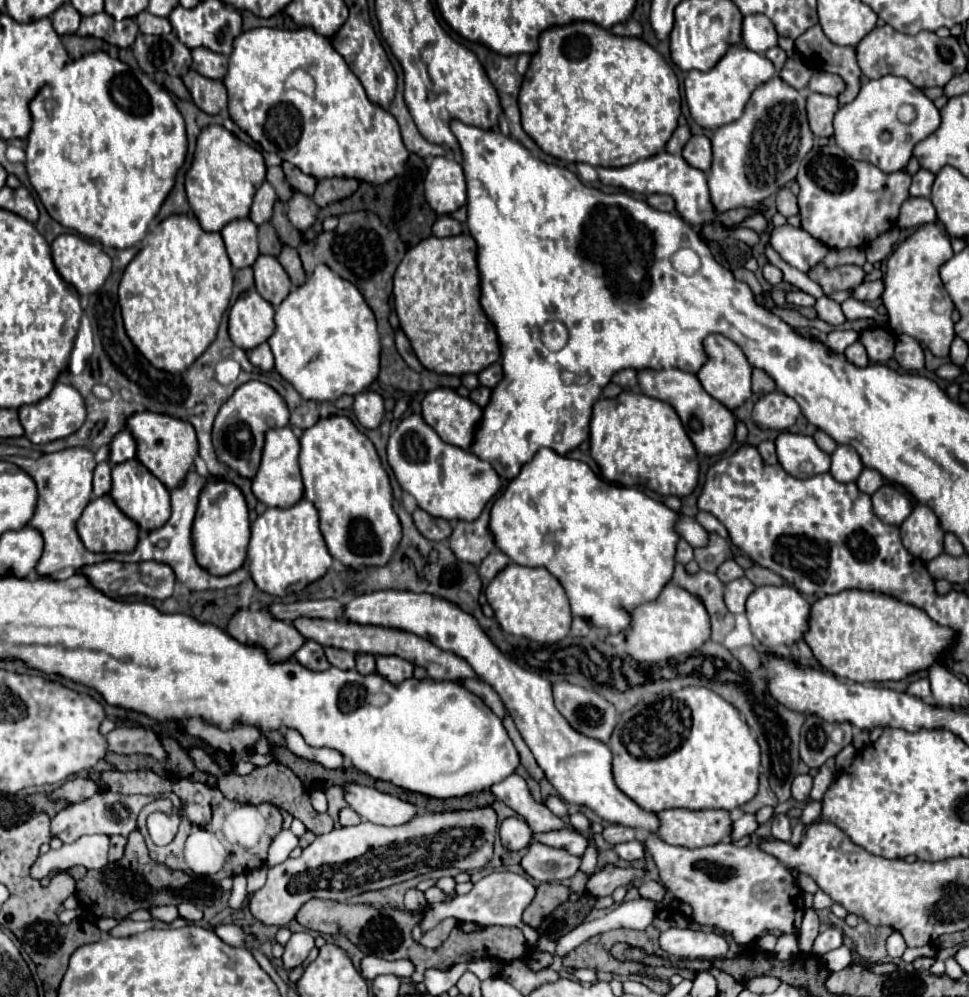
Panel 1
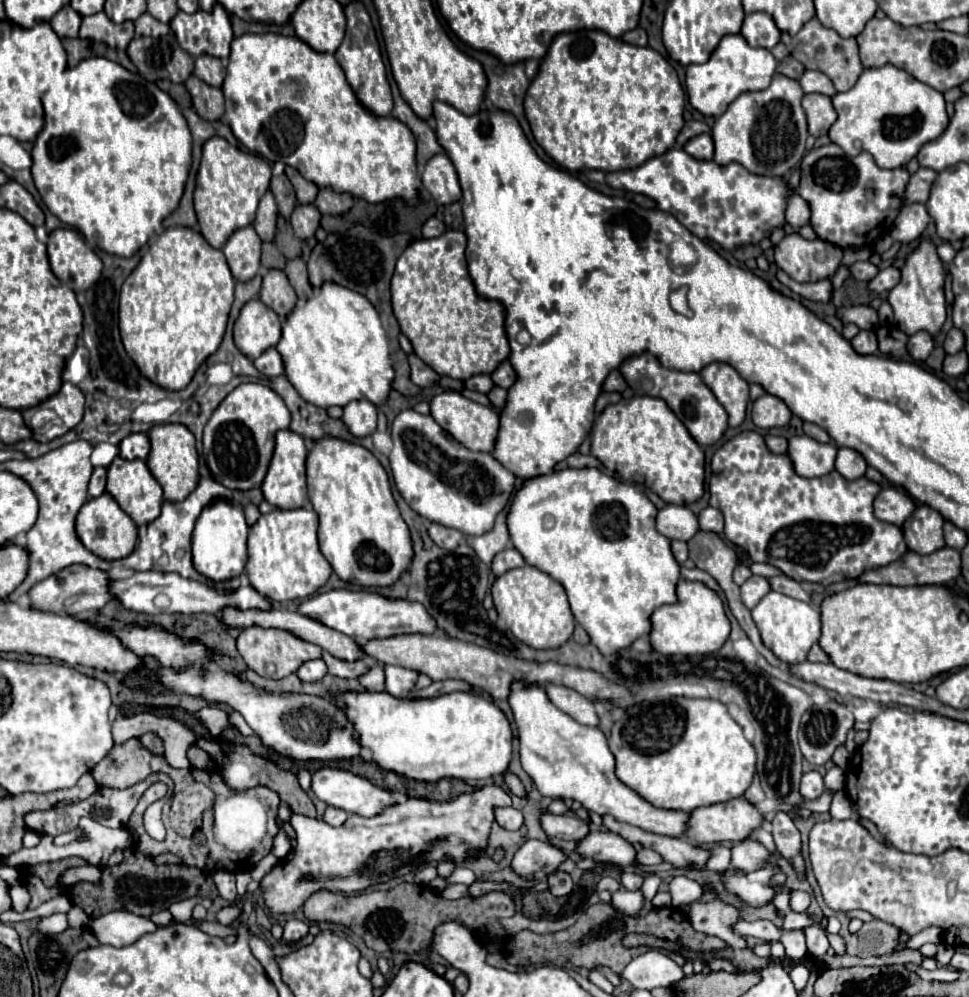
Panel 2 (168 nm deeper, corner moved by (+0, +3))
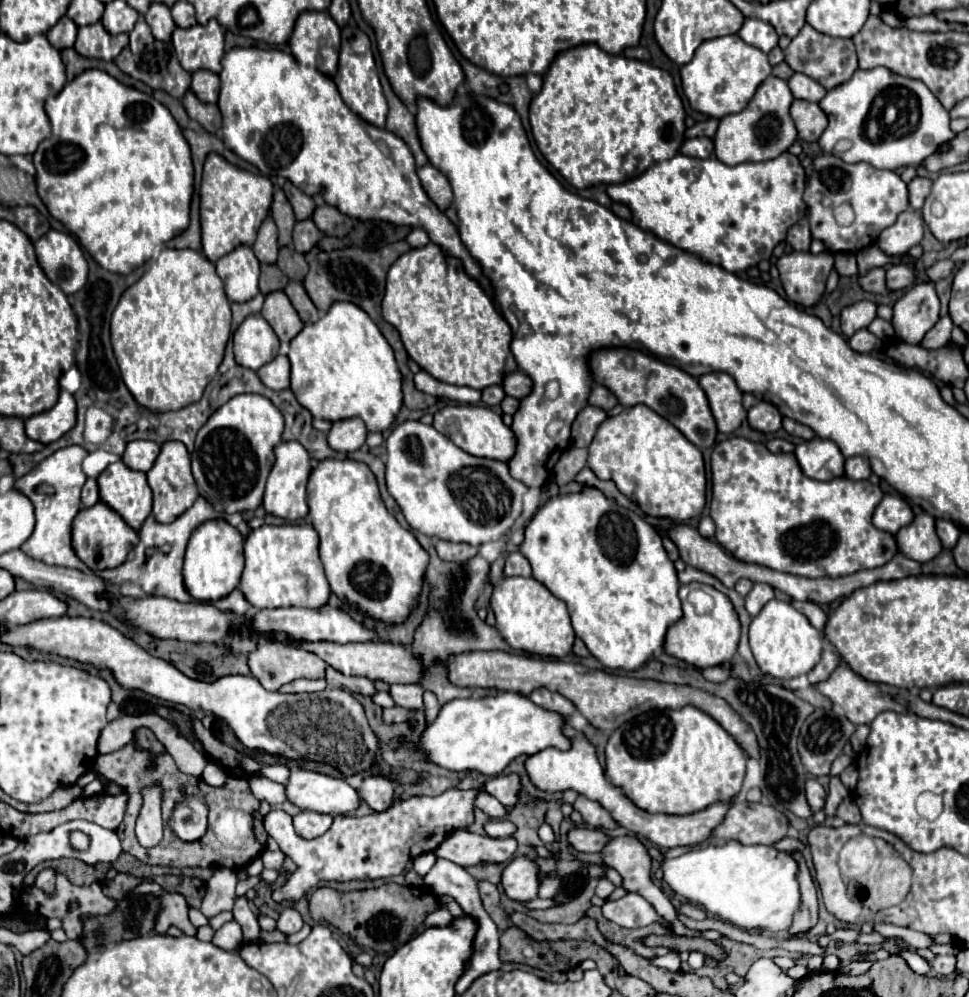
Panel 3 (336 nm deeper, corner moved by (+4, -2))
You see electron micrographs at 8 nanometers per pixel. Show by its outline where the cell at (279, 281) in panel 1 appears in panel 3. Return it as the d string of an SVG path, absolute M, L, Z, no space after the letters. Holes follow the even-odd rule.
M272 291L266 295L264 299L264 307L262 307L262 317L272 325L274 333L278 335L282 347L280 351L286 353L288 351L288 343L290 339L302 329L302 319L298 317L298 313L294 311L290 299L286 297L284 291Z

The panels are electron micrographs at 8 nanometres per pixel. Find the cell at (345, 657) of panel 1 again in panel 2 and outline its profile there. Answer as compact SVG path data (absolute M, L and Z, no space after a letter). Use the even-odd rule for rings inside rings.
M328 652L322 654L326 666L328 666L328 674L338 676L338 678L360 678L362 674L368 672L370 662L368 660L358 660L358 662L346 662L346 660L338 660L334 656L330 656Z

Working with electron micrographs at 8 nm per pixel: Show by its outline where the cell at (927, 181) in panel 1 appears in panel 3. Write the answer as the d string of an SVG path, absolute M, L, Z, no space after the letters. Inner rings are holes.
M914 177L908 183L908 199L912 209L920 209L924 205L924 199L930 193L930 187L932 187L932 179L928 177Z

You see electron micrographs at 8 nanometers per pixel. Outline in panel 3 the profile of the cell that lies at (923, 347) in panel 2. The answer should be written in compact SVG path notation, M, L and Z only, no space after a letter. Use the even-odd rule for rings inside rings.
M946 315L946 317L942 317L926 335L924 335L924 339L922 339L922 347L924 349L940 349L940 347L944 347L948 341L950 341L950 331L952 331L952 321L950 321L950 317Z

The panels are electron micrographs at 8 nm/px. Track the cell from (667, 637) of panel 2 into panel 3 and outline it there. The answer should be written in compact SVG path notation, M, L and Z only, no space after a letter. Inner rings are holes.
M690 583L690 585L682 585L680 587L680 599L682 599L682 609L684 609L684 615L682 619L678 619L674 625L668 627L666 631L666 639L664 639L664 651L676 659L682 659L686 661L688 665L694 665L694 667L700 667L700 669L706 669L706 667L716 667L716 665L722 665L726 661L730 661L734 655L736 655L736 649L738 649L738 641L740 641L740 623L738 623L738 617L734 613L734 607L730 603L730 599L716 591L714 587L710 585L702 585L702 583ZM694 589L702 589L706 591L708 595L712 595L714 599L714 609L706 615L698 615L694 611L694 607L688 603L688 593L694 591Z

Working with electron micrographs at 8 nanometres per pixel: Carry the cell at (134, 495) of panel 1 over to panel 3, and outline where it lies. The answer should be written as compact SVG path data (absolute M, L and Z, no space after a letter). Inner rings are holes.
M122 461L108 465L100 477L100 499L112 507L134 531L152 513L152 491L146 473L126 467Z

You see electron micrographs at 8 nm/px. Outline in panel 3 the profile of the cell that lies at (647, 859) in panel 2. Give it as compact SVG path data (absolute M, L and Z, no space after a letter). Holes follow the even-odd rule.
M728 841L702 851L690 851L676 859L660 863L664 881L694 905L704 907L722 921L742 929L782 931L792 925L792 917L800 905L796 881L796 863L790 853L776 851L766 845L742 845Z

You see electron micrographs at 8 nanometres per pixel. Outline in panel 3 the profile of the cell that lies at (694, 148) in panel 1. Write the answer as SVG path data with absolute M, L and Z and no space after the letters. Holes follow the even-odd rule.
M696 137L696 139L688 139L684 141L684 145L680 147L682 155L688 157L698 157L698 159L708 159L714 151L714 143L708 137Z

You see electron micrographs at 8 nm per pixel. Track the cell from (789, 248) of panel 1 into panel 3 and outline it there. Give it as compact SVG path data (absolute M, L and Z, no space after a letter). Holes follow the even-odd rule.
M792 251L782 255L776 267L788 299L810 307L816 305L824 293L826 279L834 269L834 255L830 251L818 255L810 251Z

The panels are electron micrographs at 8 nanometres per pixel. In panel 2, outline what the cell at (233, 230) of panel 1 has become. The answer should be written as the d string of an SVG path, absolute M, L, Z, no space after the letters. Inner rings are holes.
M252 226L236 230L230 240L224 244L222 252L228 260L232 276L238 282L252 280L260 270L260 246L262 240Z

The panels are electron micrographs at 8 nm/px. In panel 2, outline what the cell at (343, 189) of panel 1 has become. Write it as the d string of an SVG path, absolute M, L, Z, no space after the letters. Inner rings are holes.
M322 188L318 192L318 198L314 202L314 206L318 206L320 214L324 216L340 216L344 212L348 212L352 208L352 196L350 194L338 194L330 188Z

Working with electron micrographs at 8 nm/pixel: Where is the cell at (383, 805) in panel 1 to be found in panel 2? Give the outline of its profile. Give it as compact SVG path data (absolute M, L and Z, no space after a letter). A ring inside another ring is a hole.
M320 768L316 772L312 772L312 784L310 784L312 792L322 800L326 802L328 806L334 806L334 808L340 808L348 814L358 814L358 816L376 816L380 814L384 808L396 804L394 796L390 792L386 792L384 788L378 788L374 786L372 782L368 782L366 778L360 778L352 772L346 772L346 770L338 770L338 768Z

